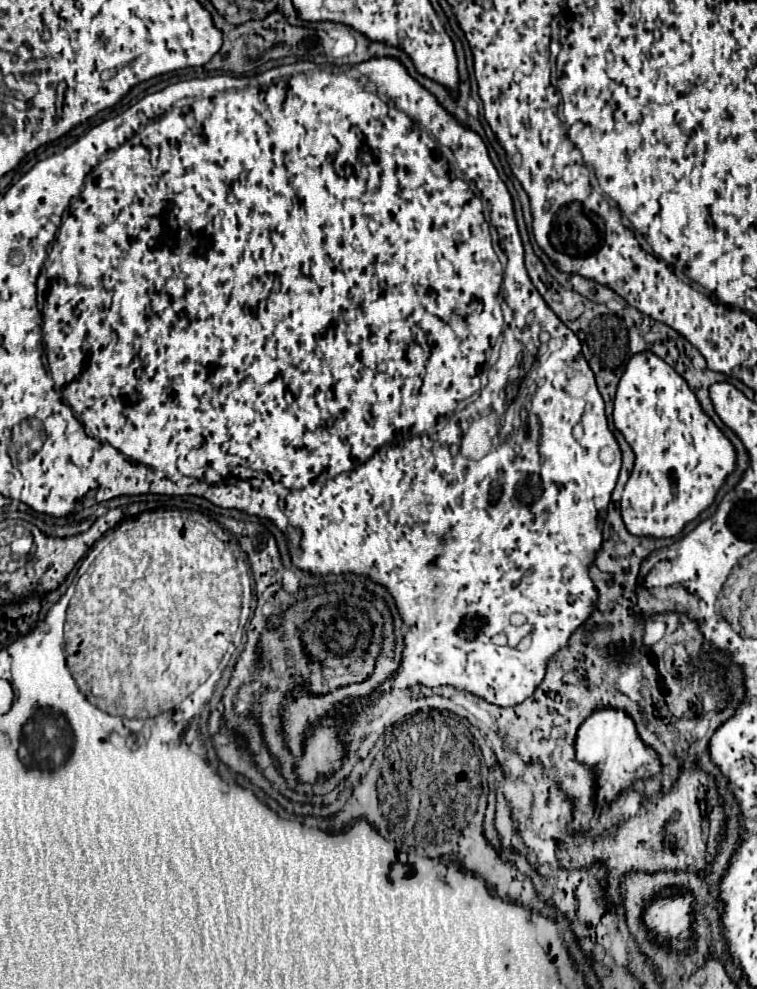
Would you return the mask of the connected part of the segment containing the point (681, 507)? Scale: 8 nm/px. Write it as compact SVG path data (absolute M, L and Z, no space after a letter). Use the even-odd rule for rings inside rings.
M652 351L632 355L618 383L614 425L630 443L636 463L622 493L622 519L638 537L676 537L708 509L726 477L738 467L730 439L702 411L686 379Z

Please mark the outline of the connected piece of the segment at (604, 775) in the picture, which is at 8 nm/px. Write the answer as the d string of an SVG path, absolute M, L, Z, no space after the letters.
M612 709L596 711L582 723L576 737L576 759L584 765L594 765L594 771L598 775L598 787L600 787L598 801L602 805L612 801L620 793L620 789L636 781L636 767L644 765L646 775L654 775L660 771L658 757L654 755L654 751L642 745L642 741L636 735L632 719L626 713L612 711Z

